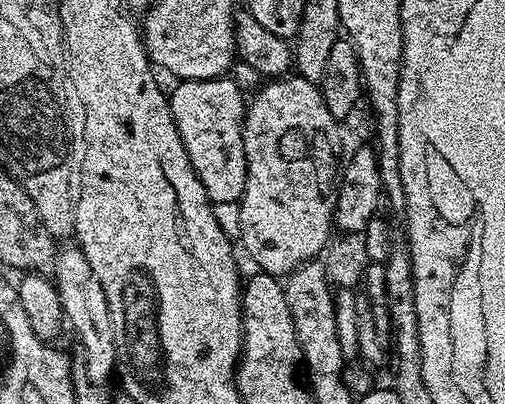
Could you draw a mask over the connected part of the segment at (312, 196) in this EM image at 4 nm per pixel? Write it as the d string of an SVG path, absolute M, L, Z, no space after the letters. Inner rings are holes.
M287 75L270 79L259 88L258 92L249 98L246 106L246 116L242 118L242 138L244 139L244 155L246 156L246 186L240 202L240 244L246 248L246 253L255 261L257 268L264 273L271 273L276 278L290 274L293 269L303 265L305 261L317 258L331 240L334 224L334 207L337 201L338 183L340 178L340 162L338 149L334 144L338 141L339 122L334 120L332 111L328 111L328 103L324 103L322 90L317 84L309 82L299 75Z

